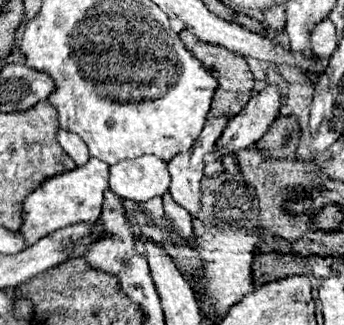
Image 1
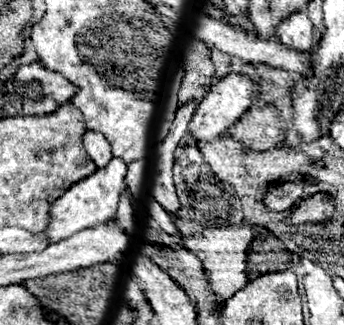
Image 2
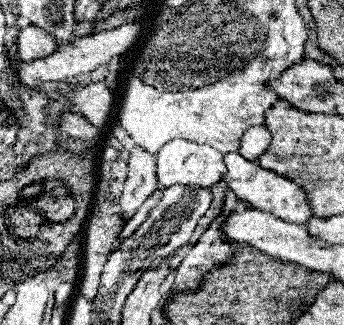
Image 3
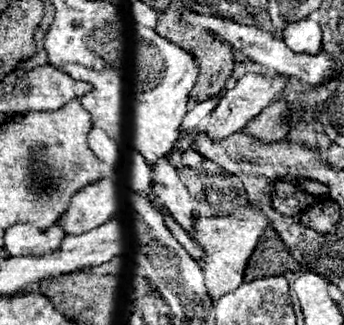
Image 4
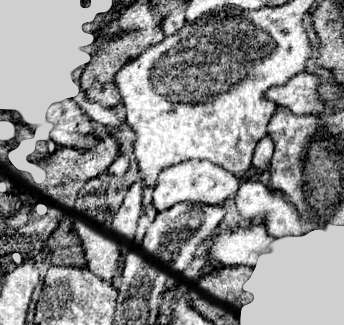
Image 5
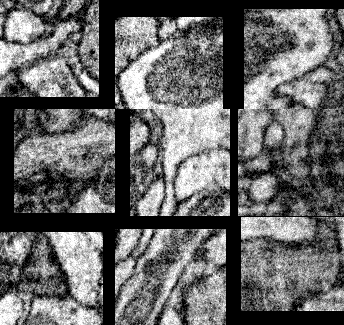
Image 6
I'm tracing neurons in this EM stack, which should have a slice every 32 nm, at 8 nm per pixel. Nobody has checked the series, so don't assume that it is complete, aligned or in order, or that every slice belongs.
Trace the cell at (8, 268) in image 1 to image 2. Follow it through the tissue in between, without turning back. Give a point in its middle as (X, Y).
(4, 269)

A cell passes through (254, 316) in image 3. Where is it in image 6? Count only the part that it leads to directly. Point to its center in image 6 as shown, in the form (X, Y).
(256, 285)

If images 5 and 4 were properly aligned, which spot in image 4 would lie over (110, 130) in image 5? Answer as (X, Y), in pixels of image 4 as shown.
(198, 122)

